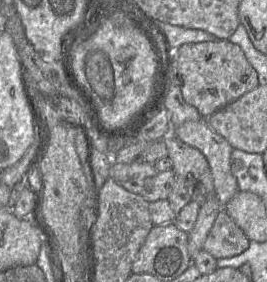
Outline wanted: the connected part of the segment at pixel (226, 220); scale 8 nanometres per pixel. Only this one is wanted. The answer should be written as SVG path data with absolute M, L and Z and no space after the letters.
M221 210L203 244L203 250L216 260L237 256L248 249L250 240L225 210Z

